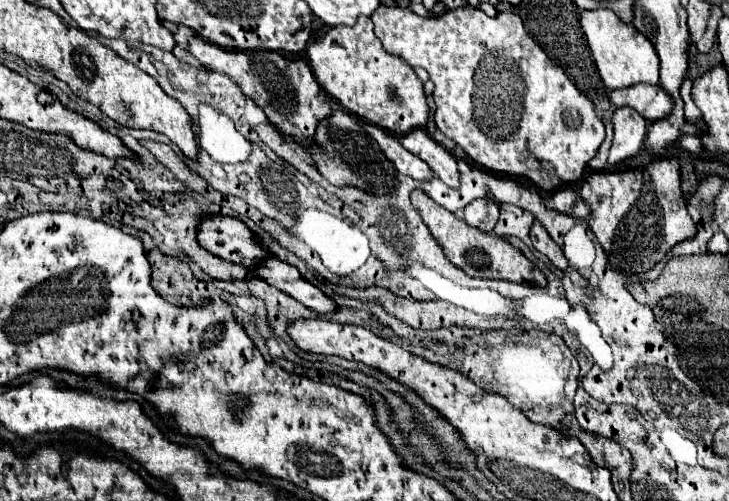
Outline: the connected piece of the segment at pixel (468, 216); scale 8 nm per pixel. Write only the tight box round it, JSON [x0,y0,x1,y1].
[464,200,498,232]

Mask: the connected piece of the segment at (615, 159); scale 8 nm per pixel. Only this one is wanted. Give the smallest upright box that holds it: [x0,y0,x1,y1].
[608,108,646,164]

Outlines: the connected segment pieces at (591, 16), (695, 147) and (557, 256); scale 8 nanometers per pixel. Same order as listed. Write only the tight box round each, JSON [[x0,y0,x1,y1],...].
[[580,8,658,90],[676,136,702,152],[530,222,568,270]]

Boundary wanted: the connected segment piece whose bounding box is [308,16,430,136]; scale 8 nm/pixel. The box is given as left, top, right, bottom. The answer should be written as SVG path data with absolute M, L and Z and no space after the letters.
M360 16L356 26L330 28L320 42L314 42L308 48L308 58L322 90L336 98L348 112L398 136L408 134L412 128L426 128L430 108L424 84L404 58L396 58L382 48L368 16Z

